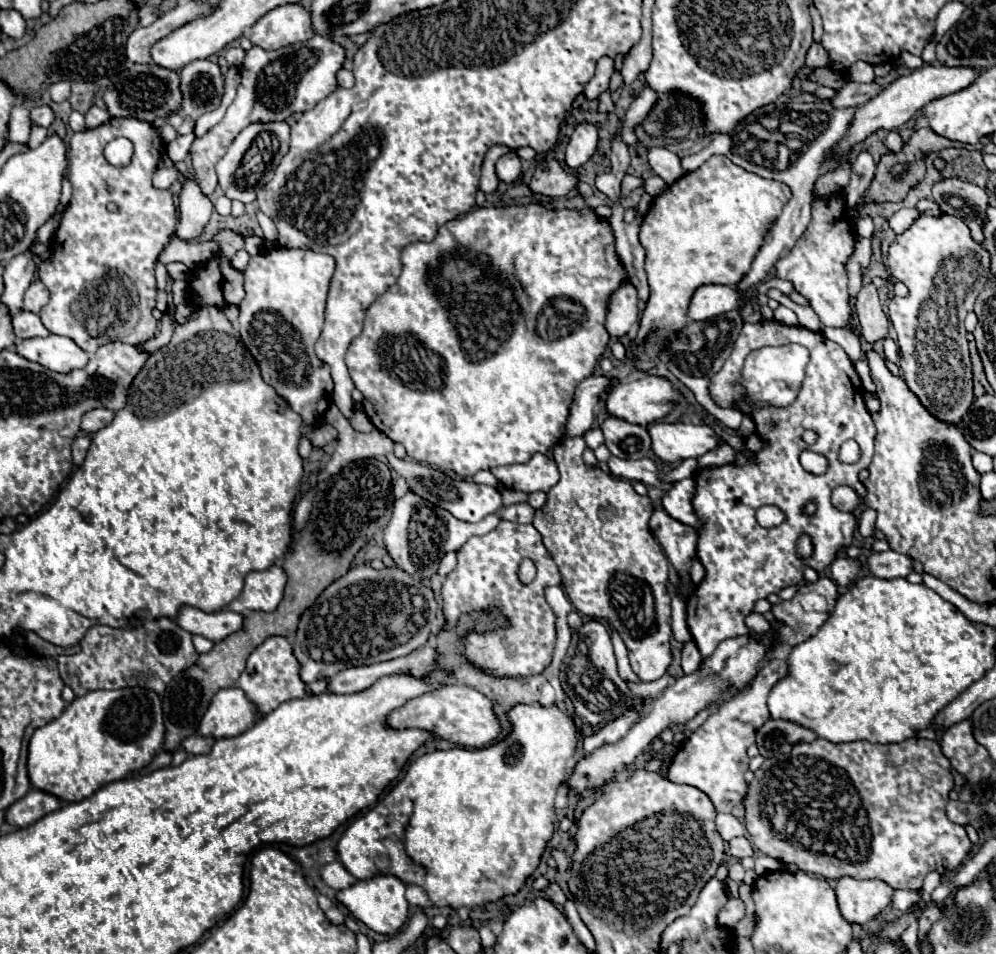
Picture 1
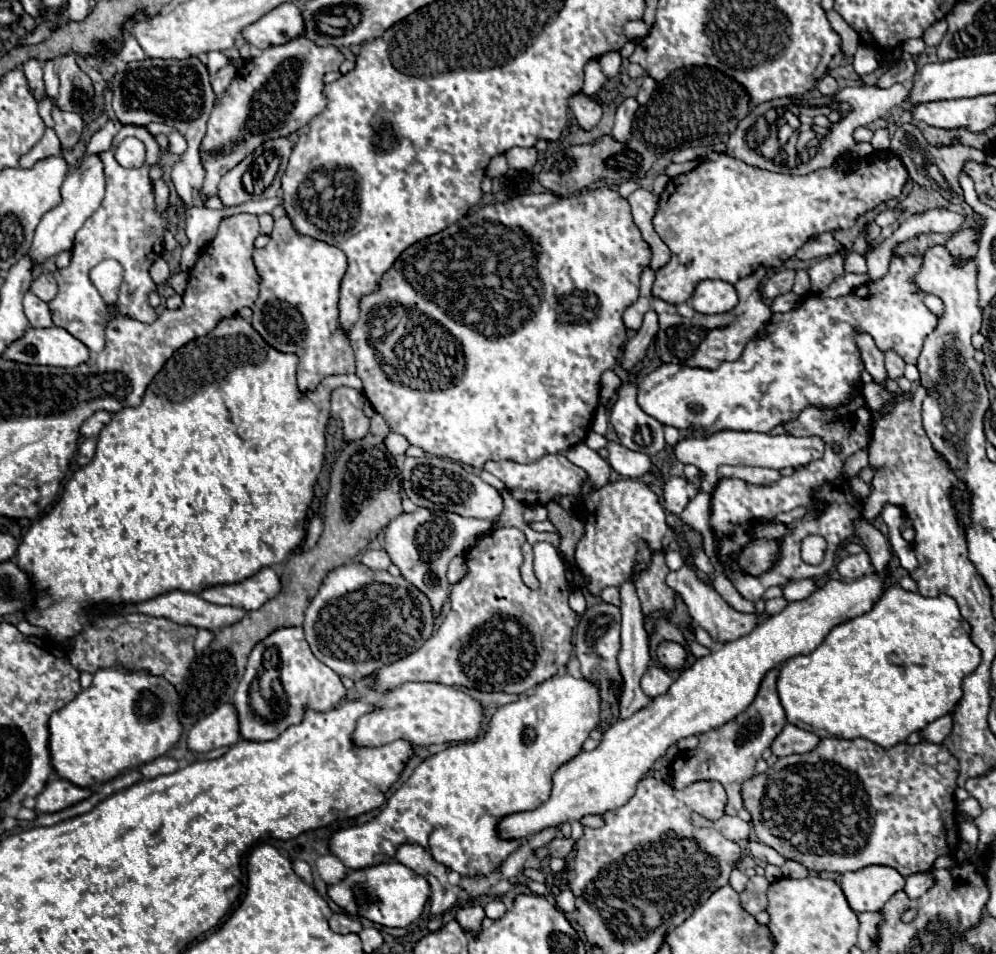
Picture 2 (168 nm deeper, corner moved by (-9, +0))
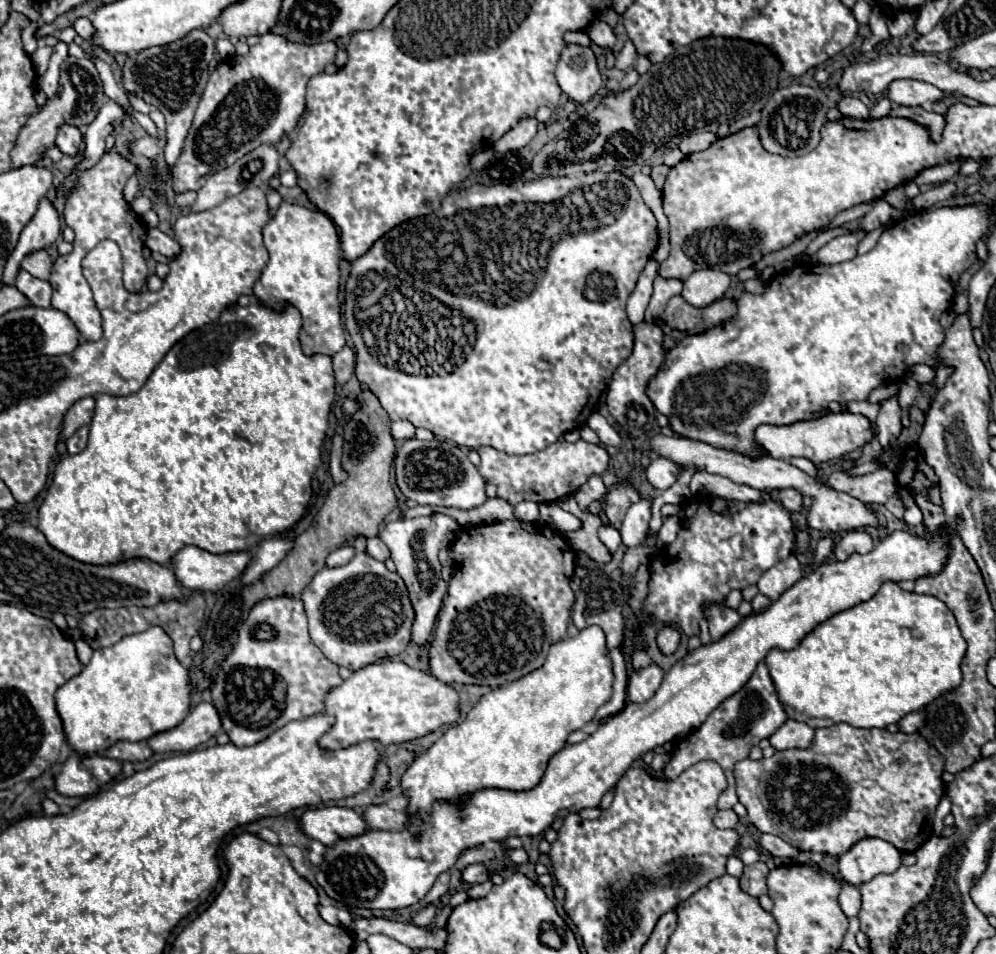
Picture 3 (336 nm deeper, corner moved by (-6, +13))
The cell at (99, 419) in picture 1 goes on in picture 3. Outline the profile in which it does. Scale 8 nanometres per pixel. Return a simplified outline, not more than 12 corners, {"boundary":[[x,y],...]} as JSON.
{"boundary":[[94,397],[76,401],[64,417],[60,439],[88,425],[94,413]]}

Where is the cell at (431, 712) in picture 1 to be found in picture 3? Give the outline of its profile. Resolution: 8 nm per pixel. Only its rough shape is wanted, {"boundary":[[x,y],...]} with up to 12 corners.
{"boundary":[[400,661],[326,695],[324,749],[418,739],[460,717],[458,691]]}

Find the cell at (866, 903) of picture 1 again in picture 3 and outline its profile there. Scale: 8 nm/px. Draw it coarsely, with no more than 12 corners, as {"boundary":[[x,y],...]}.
{"boundary":[[862,839],[840,855],[850,885],[894,873],[902,853],[884,839]]}

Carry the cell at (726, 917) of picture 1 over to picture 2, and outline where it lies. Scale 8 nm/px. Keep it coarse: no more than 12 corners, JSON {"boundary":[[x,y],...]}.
{"boundary":[[764,876],[749,878],[741,904],[749,914],[767,908],[769,882]]}

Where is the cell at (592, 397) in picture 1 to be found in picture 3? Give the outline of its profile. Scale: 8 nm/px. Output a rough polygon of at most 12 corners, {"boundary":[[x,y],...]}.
{"boundary":[[656,277],[644,321],[658,321],[682,281]]}

